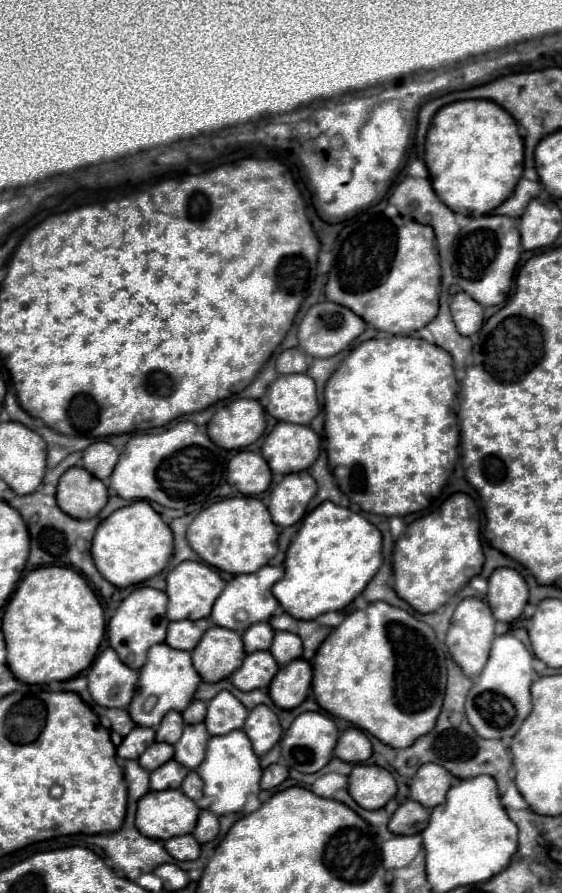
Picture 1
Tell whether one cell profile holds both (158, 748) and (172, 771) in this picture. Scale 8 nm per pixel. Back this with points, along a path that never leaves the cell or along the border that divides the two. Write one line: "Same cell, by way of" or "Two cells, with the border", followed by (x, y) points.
Two cells, with the border (150, 773), (153, 770), (159, 768), (159, 766), (162, 766), (163, 764), (169, 762), (169, 760), (174, 759)

